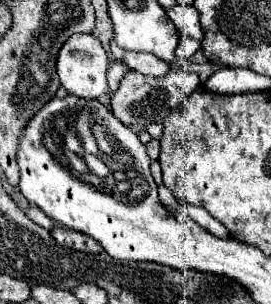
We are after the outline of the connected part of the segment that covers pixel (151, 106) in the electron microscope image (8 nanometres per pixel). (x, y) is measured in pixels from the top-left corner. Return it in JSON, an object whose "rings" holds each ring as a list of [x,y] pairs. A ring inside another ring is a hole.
{"rings":[[[170,69],[164,77],[146,77],[142,73],[136,71],[128,71],[122,81],[118,91],[114,93],[110,107],[114,117],[118,117],[122,123],[130,125],[140,125],[146,127],[154,121],[162,121],[174,107],[178,107],[178,103],[182,103],[196,87],[200,85],[200,79],[196,73],[192,71],[184,71],[184,69]]]}

